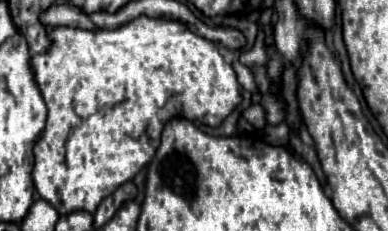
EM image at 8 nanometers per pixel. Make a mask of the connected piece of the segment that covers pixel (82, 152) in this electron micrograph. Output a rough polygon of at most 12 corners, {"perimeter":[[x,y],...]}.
{"perimeter":[[179,20],[57,26],[31,56],[47,104],[33,182],[99,202],[181,114],[241,102]]}

